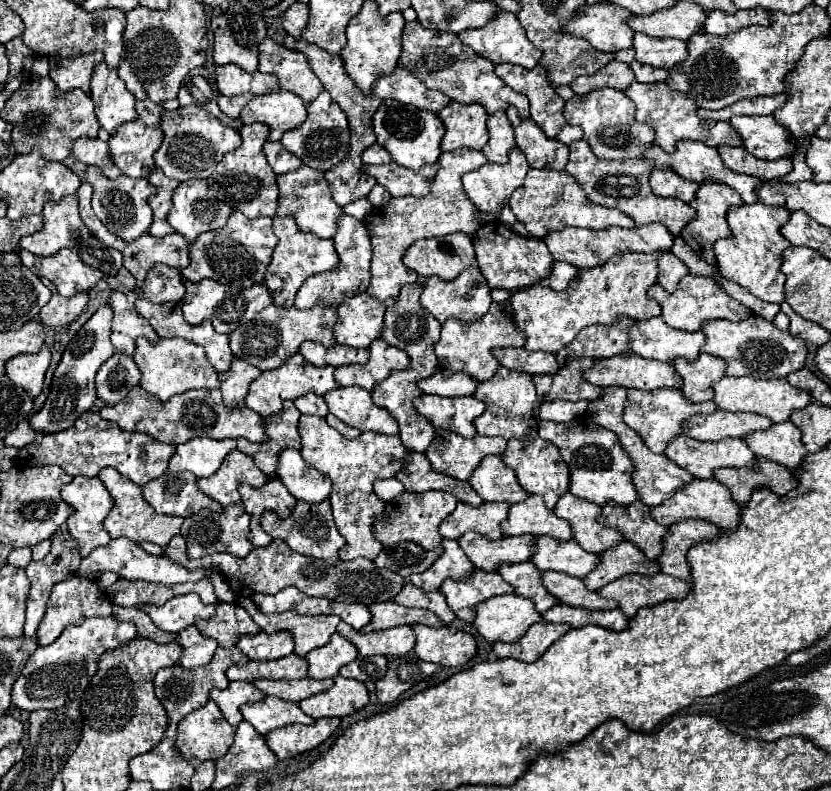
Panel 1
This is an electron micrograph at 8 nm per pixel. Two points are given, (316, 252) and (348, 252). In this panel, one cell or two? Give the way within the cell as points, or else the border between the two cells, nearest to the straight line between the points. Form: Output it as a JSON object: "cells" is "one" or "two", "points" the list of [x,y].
{"cells":"two","points":[[294,306],[301,285],[309,277],[330,271],[339,264],[339,254],[335,249],[333,238]]}

